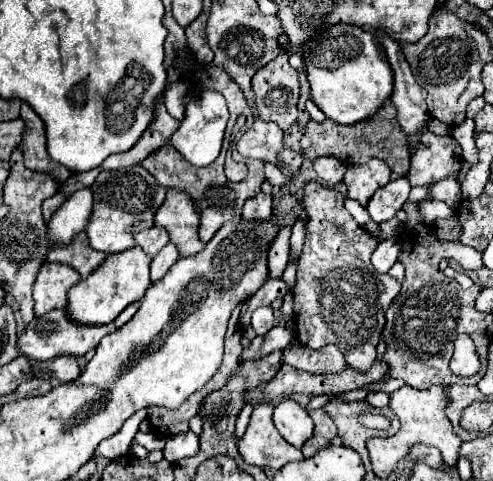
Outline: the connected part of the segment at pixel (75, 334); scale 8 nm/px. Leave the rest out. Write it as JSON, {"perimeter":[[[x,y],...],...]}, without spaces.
{"perimeter":[[[51,310],[41,318],[33,318],[33,322],[25,326],[23,334],[17,338],[17,350],[19,350],[19,356],[25,356],[25,358],[37,360],[37,362],[47,362],[61,354],[83,356],[87,350],[95,348],[103,336],[107,336],[111,332],[115,332],[113,322],[107,326],[81,326],[81,324],[71,322],[67,318],[65,310]]]}

